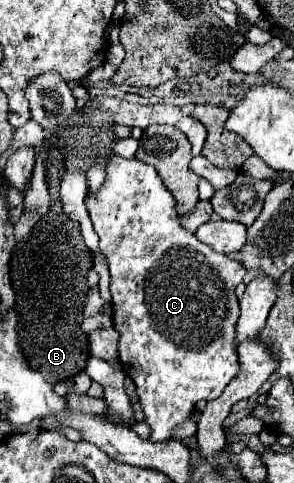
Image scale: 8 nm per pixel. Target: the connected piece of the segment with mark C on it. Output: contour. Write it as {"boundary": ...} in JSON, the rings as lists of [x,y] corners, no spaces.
{"boundary":[[[112,156],[106,168],[106,182],[100,188],[98,194],[88,194],[86,196],[86,208],[88,214],[92,218],[94,230],[100,236],[100,252],[108,258],[108,266],[110,266],[110,292],[112,292],[112,318],[114,318],[114,328],[120,332],[120,344],[118,344],[118,358],[122,362],[124,372],[134,380],[136,384],[136,392],[140,398],[140,406],[144,412],[144,422],[150,426],[150,434],[148,434],[148,442],[162,442],[168,440],[172,430],[182,424],[190,412],[194,410],[198,400],[214,400],[218,398],[224,388],[232,382],[232,378],[238,374],[240,370],[240,362],[238,362],[238,352],[236,352],[236,318],[240,316],[240,306],[238,306],[238,298],[234,294],[236,286],[242,282],[246,268],[236,262],[230,260],[224,254],[216,254],[216,250],[212,250],[210,246],[202,244],[194,234],[190,234],[182,224],[180,224],[180,214],[176,212],[176,202],[172,200],[172,194],[168,192],[168,188],[162,184],[158,172],[150,166],[144,164],[136,158],[122,158],[122,156]]]}

